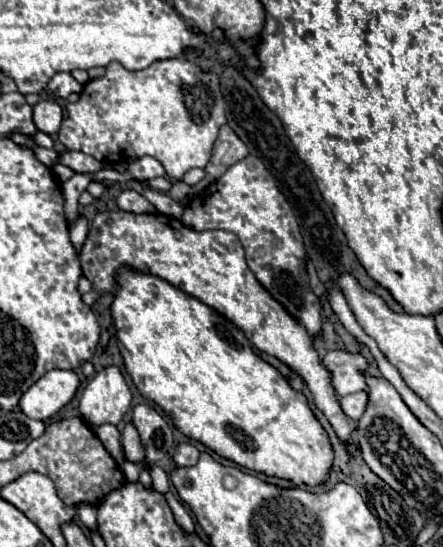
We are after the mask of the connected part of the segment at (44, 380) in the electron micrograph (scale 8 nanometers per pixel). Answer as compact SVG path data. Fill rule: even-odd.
M53 369L31 385L31 389L21 397L19 407L27 417L47 421L75 397L77 385L79 377L75 371Z

